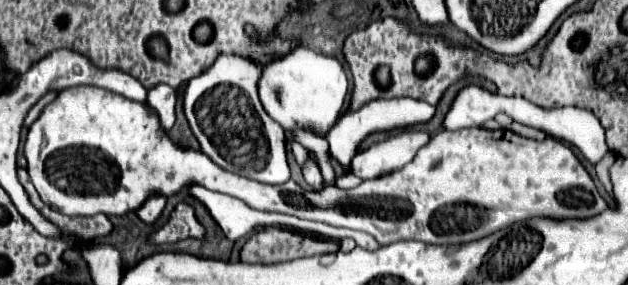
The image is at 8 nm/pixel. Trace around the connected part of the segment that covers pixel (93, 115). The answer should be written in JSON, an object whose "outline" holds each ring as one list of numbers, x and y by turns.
{"outline":[[79,85,59,91,59,95,43,109,39,119,29,127,25,157,29,177,39,197,45,205,57,209,63,215,125,215,129,211,137,211,149,195,171,197,177,195,183,187,201,185,209,191,237,197,259,211,277,211,299,219,313,219,335,227,365,231,373,235,379,245,391,245,395,241,463,245,493,235,495,231,501,231,513,223,527,221,531,217,589,219,607,209,607,203,599,197,593,179,575,157,571,147,551,137,545,137,543,141,533,141,507,129,441,131,415,155,411,163,407,163,407,167,395,173,387,173,379,179,363,181,359,187,349,191,343,191,339,187,325,187,321,193,317,193,303,191,293,179,283,185,265,185,243,175,225,171,215,165,205,153,175,145,167,131,163,131,157,113,153,113,147,105,91,85]]}

